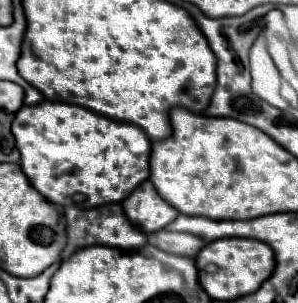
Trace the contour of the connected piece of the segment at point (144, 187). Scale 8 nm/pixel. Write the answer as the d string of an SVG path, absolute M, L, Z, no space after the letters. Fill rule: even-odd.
M145 180L137 190L131 192L129 198L123 200L123 210L129 222L133 222L133 226L141 228L147 234L165 228L179 214L157 194L155 186L149 180Z

